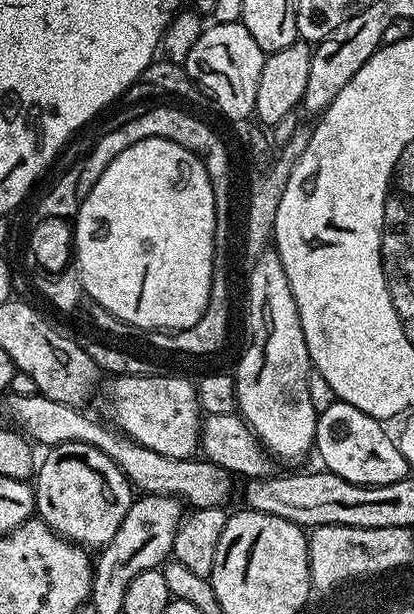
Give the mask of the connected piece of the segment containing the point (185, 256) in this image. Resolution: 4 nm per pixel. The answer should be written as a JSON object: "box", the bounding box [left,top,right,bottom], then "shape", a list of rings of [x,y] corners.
{"box":[73,139,215,333],"shape":[[[146,139],[137,141],[137,145],[129,145],[129,149],[125,149],[125,153],[121,153],[121,157],[117,157],[117,161],[113,161],[113,165],[105,169],[105,173],[101,173],[101,181],[93,185],[93,193],[89,193],[89,197],[81,200],[78,214],[73,219],[73,259],[77,264],[86,298],[91,298],[96,308],[103,308],[132,329],[151,327],[150,329],[174,333],[197,325],[197,321],[201,321],[201,313],[205,313],[209,305],[211,296],[211,282],[215,272],[215,221],[213,185],[209,181],[209,173],[196,155],[189,153],[189,149],[164,139]]]}

